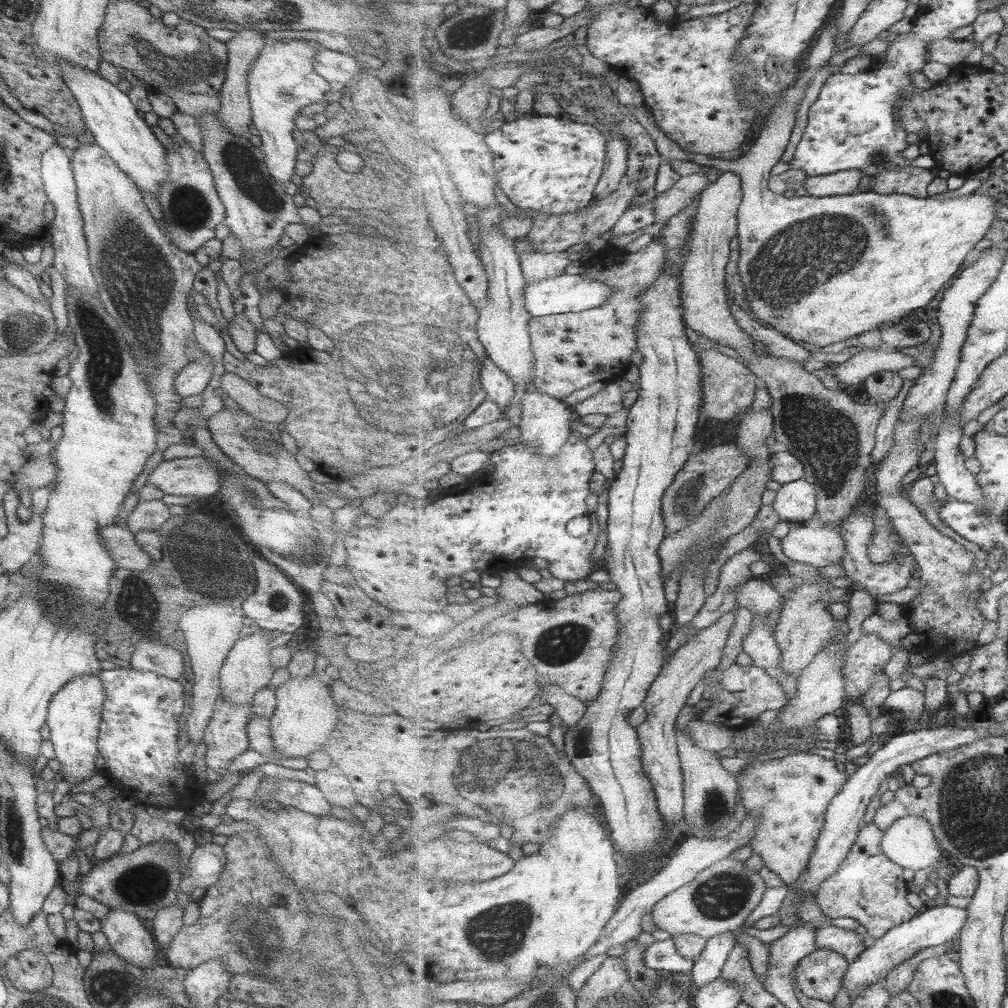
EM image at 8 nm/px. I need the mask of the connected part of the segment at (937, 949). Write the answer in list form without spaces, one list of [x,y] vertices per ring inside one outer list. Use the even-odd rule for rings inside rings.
[[[945,943],[920,950],[913,958],[907,959],[903,964],[896,966],[884,981],[887,990],[891,992],[891,996],[898,995],[903,989],[908,988],[919,965],[924,960],[945,955],[948,950],[951,950],[951,945],[951,943]]]

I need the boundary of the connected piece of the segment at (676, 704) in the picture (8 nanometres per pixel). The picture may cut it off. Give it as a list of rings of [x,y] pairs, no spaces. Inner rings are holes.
[[[737,609],[723,614],[713,626],[701,629],[693,640],[687,641],[687,644],[673,652],[671,661],[655,679],[648,690],[648,697],[644,700],[643,706],[648,711],[649,718],[638,727],[639,741],[643,749],[643,772],[646,772],[647,778],[651,781],[659,810],[669,824],[685,823],[685,784],[682,759],[678,751],[677,718],[695,686],[705,678],[707,672],[715,672],[721,665],[727,639],[731,635],[735,621],[737,621]]]

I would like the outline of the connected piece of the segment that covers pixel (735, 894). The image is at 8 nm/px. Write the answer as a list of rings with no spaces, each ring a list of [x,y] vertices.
[[[727,857],[699,873],[693,882],[660,900],[652,910],[651,918],[657,928],[671,936],[693,934],[709,940],[718,934],[737,930],[759,906],[767,887],[757,871],[747,868],[746,861]]]

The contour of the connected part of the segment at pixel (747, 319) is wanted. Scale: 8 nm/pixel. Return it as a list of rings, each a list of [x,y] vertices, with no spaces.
[[[733,292],[728,293],[728,301],[734,317],[747,334],[753,336],[756,342],[764,344],[765,351],[768,354],[782,356],[801,365],[812,358],[811,351],[806,350],[803,346],[799,346],[793,339],[786,337],[777,329],[769,329],[767,326],[759,324],[757,320],[753,320],[751,314],[745,312],[742,304],[735,303],[735,300],[731,297],[732,294]]]

